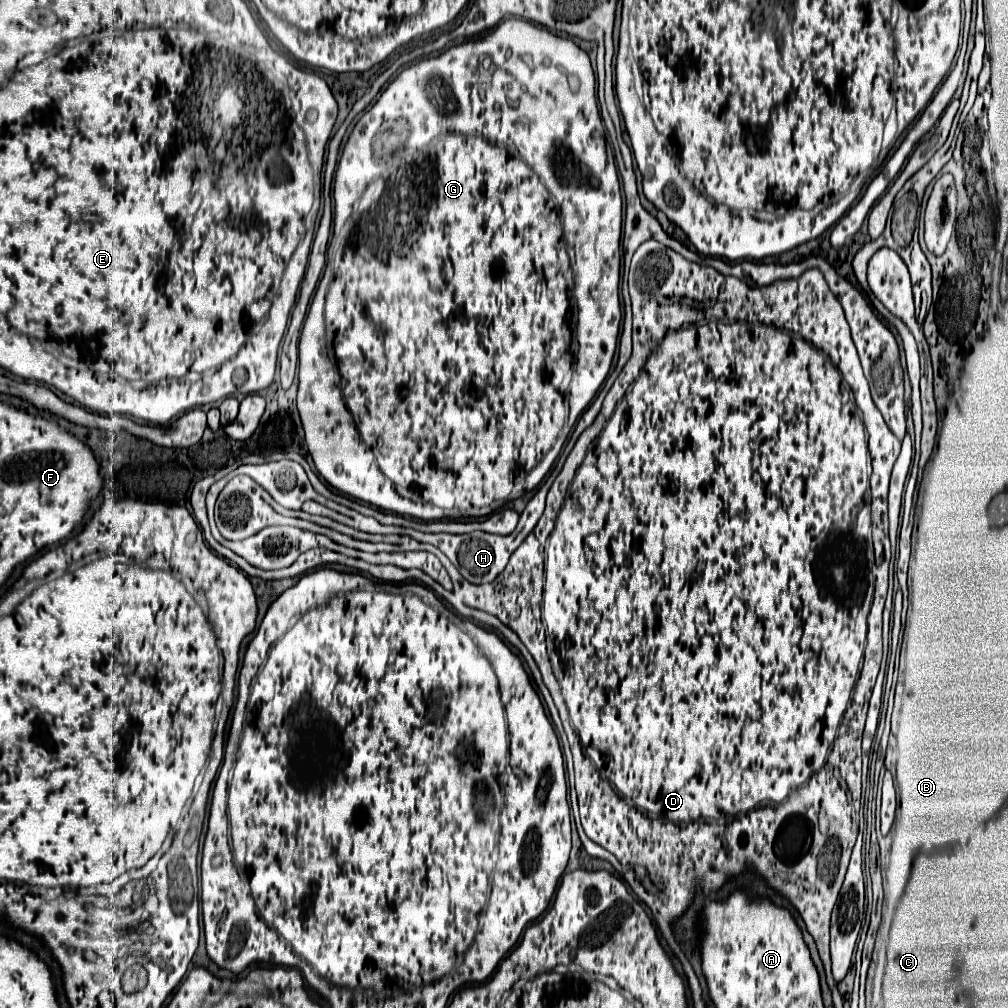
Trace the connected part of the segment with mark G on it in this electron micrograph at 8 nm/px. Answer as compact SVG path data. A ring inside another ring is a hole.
M508 18L502 20L496 28L492 28L486 36L478 40L456 44L446 52L438 54L438 58L424 58L420 62L410 64L390 82L390 86L372 108L364 112L362 118L356 122L350 138L342 148L336 166L332 196L334 196L334 232L336 228L340 228L340 245L343 245L344 252L340 266L336 268L336 275L332 276L330 272L326 272L316 288L316 296L312 298L308 316L304 320L304 328L300 332L300 356L298 356L296 406L306 434L306 446L318 474L342 494L372 504L384 512L396 512L400 516L434 522L434 520L487 517L508 502L536 489L550 473L528 502L526 510L522 512L518 528L510 534L510 536L527 537L536 526L538 518L542 516L547 493L562 470L578 437L594 422L606 394L628 361L620 366L620 342L624 340L624 334L628 332L632 340L632 307L627 276L632 258L628 264L624 262L623 199L616 164L614 164L614 154L612 148L608 148L606 144L606 130L596 100L596 78L588 54L580 46L576 46L570 38L556 36L550 30L534 26L522 18ZM388 120L396 120L394 134L404 132L406 140L402 142L400 150L392 154L392 158L386 158L386 162L378 164L380 174L376 176L378 168L368 142L374 140L380 126ZM570 292L578 306L576 356L574 352L570 356L570 318L568 318ZM618 337L619 357L614 359L615 352L618 352L616 351ZM474 372L492 372L480 396L472 394Z

